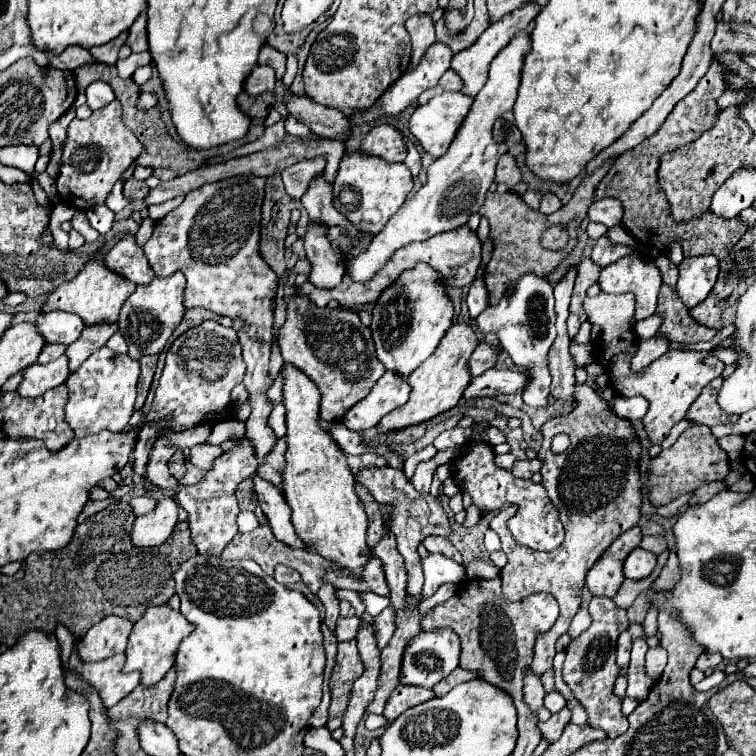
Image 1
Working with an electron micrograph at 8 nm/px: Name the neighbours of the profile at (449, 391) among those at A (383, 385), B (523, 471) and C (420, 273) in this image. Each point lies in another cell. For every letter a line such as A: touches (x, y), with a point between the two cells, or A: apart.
A: touches (402, 404)
B: apart
C: touches (431, 353)

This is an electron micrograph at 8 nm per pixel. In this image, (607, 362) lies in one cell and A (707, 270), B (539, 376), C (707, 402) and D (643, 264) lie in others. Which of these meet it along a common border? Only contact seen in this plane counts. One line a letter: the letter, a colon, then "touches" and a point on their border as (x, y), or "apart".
A: apart
B: apart
C: touches (699, 394)
D: touches (624, 292)

